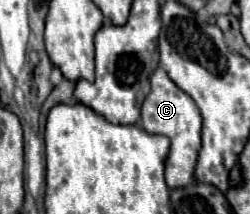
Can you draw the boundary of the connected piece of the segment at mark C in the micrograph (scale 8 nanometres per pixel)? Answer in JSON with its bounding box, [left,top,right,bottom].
[141,67,201,189]

